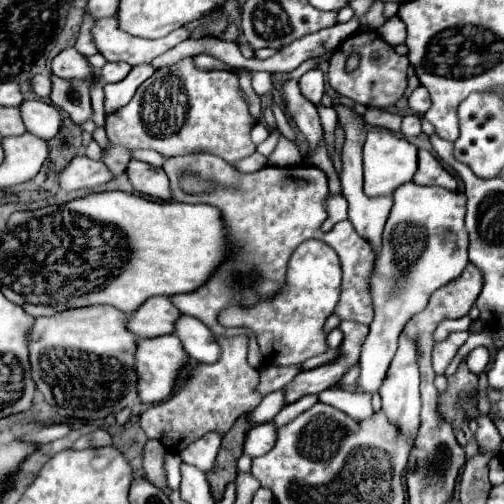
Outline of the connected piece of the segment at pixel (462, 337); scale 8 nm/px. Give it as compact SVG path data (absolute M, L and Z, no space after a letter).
M454 332L444 342L435 344L432 352L432 365L435 372L443 372L443 367L448 367L452 362L458 348L466 342L468 332Z

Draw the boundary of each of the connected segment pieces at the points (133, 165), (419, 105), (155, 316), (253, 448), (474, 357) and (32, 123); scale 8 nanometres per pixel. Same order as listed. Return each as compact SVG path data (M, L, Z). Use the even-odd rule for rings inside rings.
M130 160L128 164L128 178L138 194L168 200L170 198L170 186L168 186L168 176L162 168L150 166L140 160Z
M418 86L408 98L408 106L412 108L414 114L424 114L430 108L430 94L428 94L428 90L424 86Z
M154 296L138 308L138 312L128 314L130 332L136 332L138 338L154 338L174 332L174 320L180 316L178 308L166 296Z
M272 422L260 424L248 432L248 438L244 442L244 454L248 454L250 458L264 456L266 452L270 452L274 442L276 442L276 426Z
M484 346L474 348L474 350L466 356L466 364L468 364L468 368L470 368L472 372L480 374L480 372L486 368L486 364L488 364L488 350L486 350Z
M26 100L18 106L26 130L42 140L50 140L60 130L60 110L44 100Z

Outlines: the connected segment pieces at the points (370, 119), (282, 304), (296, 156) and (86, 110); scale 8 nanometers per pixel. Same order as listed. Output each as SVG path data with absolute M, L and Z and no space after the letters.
M368 108L364 114L364 120L372 126L380 126L390 132L400 132L400 124L402 124L400 114L394 114L388 110L378 110L378 108Z
M306 240L296 248L288 262L286 286L274 300L256 304L252 308L228 308L218 320L222 326L246 326L258 336L258 344L268 362L302 364L312 356L326 352L326 334L322 330L326 318L332 314L340 296L340 260L338 254L324 242Z
M282 136L278 138L276 150L270 154L268 164L279 167L298 166L302 163L303 156L298 152L296 146L288 146L288 140Z
M52 76L52 94L50 100L56 108L66 112L74 124L84 124L86 120L92 118L92 108L90 108L90 88L86 88L88 82L66 82L62 78Z

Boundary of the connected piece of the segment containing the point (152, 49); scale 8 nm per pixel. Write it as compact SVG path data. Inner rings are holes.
M114 16L98 20L92 28L92 40L94 40L98 52L106 60L110 60L110 62L124 60L132 66L142 64L142 62L152 62L156 56L174 48L188 36L190 36L190 32L186 28L178 28L178 30L170 32L166 38L158 38L158 40L132 38L130 34L126 34L118 28Z

